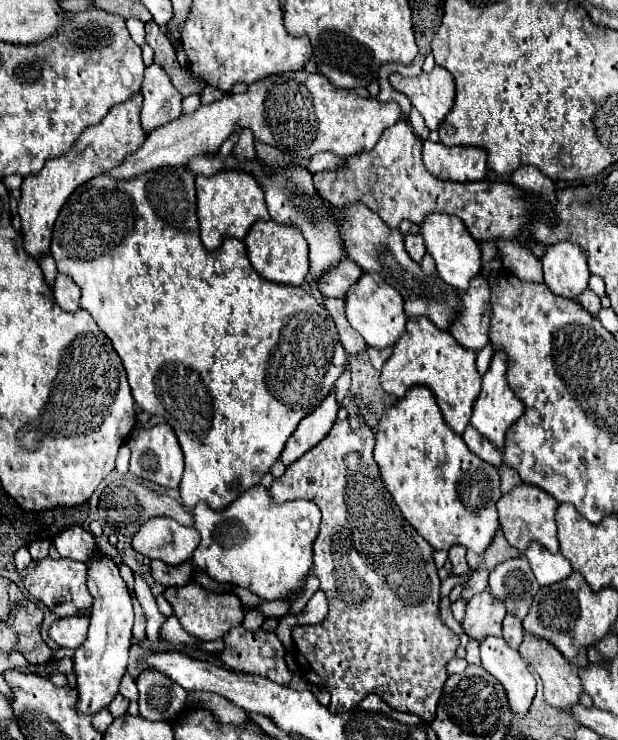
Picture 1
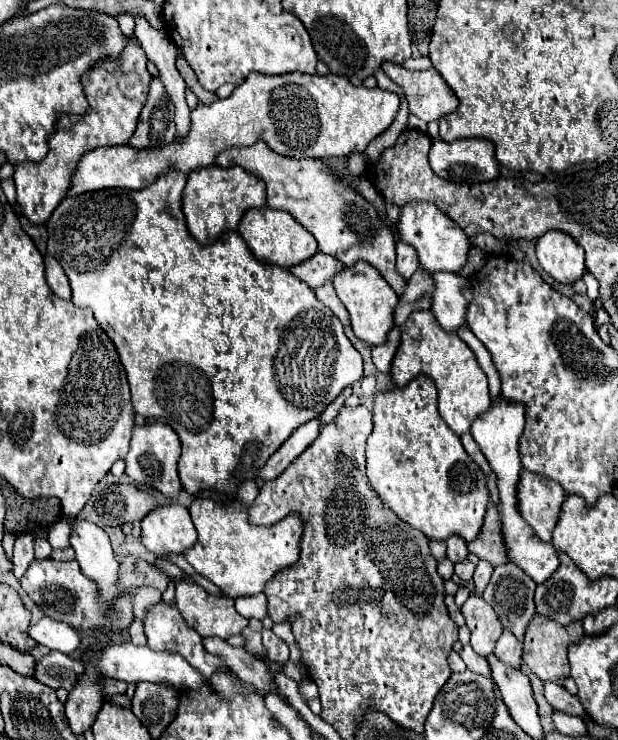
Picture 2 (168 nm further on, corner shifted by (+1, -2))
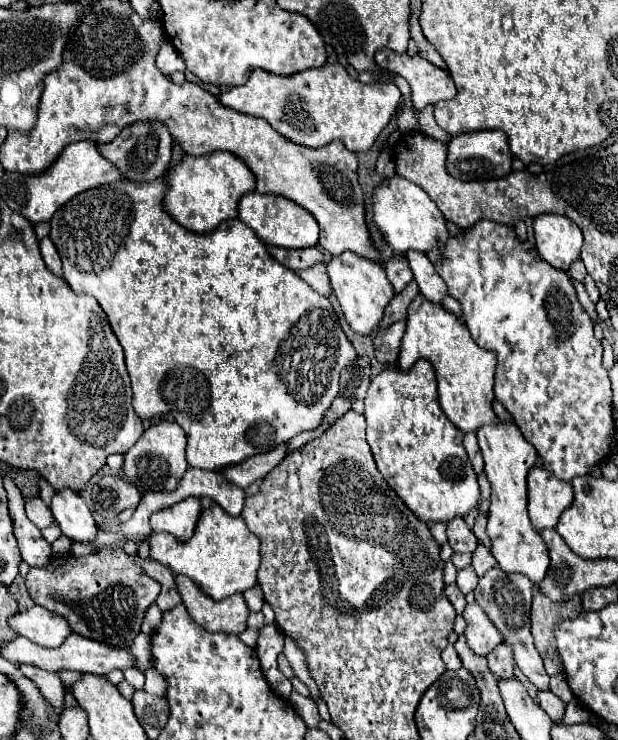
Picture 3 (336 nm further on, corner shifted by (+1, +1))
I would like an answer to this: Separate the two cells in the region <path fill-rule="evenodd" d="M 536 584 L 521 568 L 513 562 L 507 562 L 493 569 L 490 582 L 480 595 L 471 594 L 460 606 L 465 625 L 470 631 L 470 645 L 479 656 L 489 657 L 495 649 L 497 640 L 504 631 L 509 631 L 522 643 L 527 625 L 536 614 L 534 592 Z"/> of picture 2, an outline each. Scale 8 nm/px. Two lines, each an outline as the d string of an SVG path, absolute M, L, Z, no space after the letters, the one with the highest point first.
M508 561L506 564L494 567L490 582L480 596L497 613L504 631L511 632L523 643L527 625L529 625L529 622L536 614L534 603L535 590L535 582L525 575L521 568Z
M472 593L460 609L465 625L469 627L473 651L479 656L489 657L504 632L497 613L477 593Z

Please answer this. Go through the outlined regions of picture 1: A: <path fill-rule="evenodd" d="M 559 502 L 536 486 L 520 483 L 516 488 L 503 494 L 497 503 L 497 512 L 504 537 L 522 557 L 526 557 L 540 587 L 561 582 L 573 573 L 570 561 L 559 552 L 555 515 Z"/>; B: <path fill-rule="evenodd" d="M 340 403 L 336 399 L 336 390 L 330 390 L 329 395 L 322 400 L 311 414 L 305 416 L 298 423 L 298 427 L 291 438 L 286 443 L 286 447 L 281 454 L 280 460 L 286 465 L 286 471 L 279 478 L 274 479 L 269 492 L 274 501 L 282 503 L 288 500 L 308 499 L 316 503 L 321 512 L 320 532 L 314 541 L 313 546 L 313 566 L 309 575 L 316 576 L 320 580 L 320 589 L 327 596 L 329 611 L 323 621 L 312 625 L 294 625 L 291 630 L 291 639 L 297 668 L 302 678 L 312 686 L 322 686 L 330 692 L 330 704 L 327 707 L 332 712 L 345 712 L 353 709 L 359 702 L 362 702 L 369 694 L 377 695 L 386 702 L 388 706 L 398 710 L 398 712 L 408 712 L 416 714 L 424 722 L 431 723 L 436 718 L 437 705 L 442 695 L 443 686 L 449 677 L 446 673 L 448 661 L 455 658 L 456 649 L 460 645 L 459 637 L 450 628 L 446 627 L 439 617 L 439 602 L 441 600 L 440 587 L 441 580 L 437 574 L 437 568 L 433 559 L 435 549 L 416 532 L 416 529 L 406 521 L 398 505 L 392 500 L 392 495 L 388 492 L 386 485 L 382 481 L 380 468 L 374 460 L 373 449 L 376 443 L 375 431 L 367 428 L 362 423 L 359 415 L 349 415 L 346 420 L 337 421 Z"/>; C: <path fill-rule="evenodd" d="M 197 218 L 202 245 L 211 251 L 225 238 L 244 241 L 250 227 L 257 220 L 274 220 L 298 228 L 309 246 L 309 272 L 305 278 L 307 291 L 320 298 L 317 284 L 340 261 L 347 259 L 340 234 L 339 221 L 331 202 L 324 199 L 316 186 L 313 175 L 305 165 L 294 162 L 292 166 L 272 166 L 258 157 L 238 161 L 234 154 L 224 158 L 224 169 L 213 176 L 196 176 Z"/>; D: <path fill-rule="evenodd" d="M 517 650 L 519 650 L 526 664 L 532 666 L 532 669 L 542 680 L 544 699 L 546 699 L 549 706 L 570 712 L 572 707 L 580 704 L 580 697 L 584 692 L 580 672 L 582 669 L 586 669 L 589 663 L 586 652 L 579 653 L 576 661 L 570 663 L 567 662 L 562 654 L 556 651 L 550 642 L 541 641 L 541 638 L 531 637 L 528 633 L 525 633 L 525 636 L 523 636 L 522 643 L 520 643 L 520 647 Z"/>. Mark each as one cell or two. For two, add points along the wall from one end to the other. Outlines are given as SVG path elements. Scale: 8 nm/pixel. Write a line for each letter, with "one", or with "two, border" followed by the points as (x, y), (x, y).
A: two, border (558, 551), (552, 553), (536, 541), (532, 541), (525, 550), (525, 556)
B: two, border (336, 421), (331, 425), (325, 436), (287, 467)
C: two, border (224, 169), (237, 168), (243, 170), (259, 183), (263, 190), (264, 201), (271, 218)
D: one

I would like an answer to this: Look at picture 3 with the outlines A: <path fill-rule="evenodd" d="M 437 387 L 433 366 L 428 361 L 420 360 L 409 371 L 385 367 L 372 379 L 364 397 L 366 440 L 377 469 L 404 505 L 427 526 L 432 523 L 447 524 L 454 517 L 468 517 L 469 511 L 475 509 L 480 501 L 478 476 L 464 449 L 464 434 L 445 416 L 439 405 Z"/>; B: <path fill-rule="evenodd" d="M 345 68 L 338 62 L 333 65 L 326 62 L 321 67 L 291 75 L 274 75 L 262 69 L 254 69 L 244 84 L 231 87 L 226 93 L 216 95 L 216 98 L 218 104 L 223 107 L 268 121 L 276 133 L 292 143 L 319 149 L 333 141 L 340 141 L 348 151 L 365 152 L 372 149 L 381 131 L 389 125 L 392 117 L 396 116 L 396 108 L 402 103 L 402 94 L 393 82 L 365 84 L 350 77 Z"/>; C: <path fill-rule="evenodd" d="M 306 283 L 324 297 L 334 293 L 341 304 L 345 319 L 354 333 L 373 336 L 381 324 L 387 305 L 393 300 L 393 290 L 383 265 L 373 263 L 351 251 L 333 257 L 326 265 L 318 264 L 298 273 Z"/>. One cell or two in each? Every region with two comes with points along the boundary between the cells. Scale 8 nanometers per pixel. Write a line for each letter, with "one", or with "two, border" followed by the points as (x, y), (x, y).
A: one
B: one
C: two, border (326, 265), (325, 268), (332, 292)

